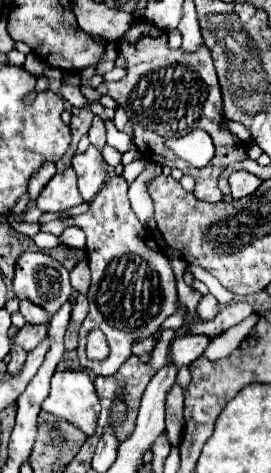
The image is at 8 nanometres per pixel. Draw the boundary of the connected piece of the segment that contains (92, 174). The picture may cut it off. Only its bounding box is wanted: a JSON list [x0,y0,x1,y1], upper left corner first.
[72,146,108,202]

